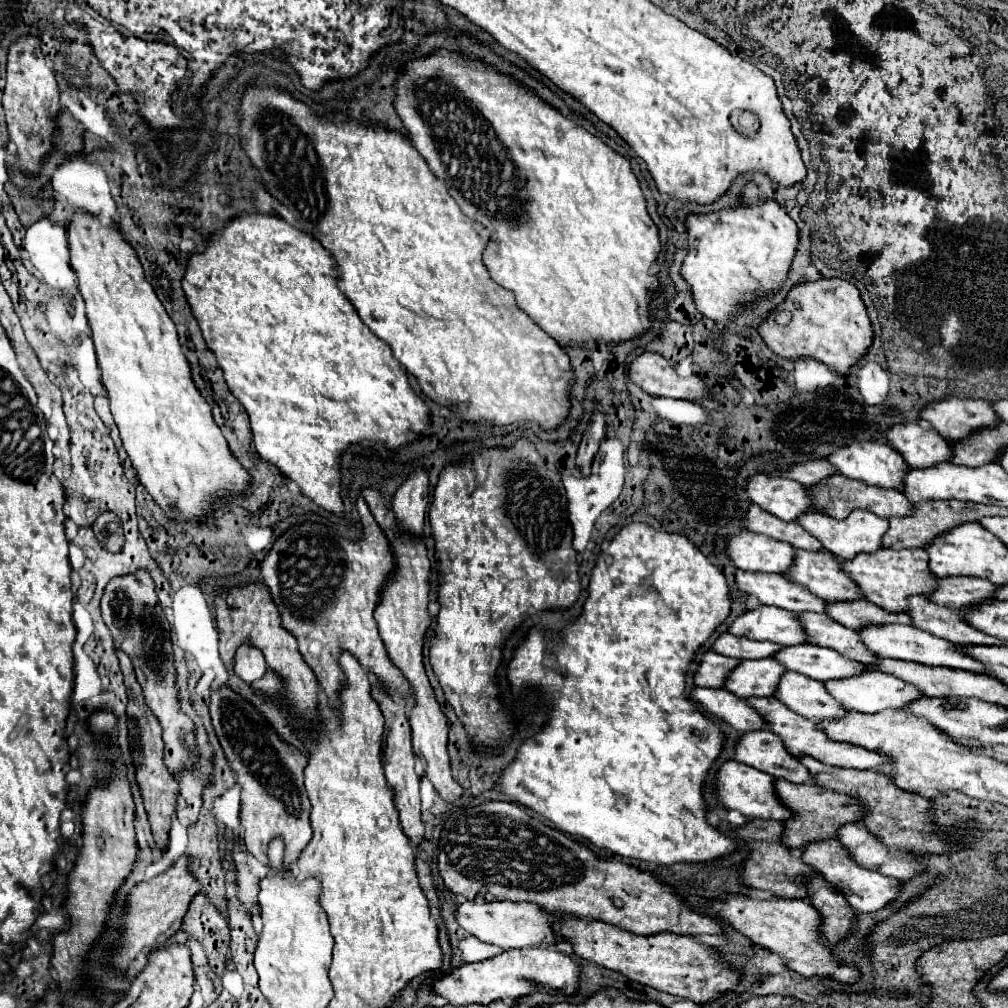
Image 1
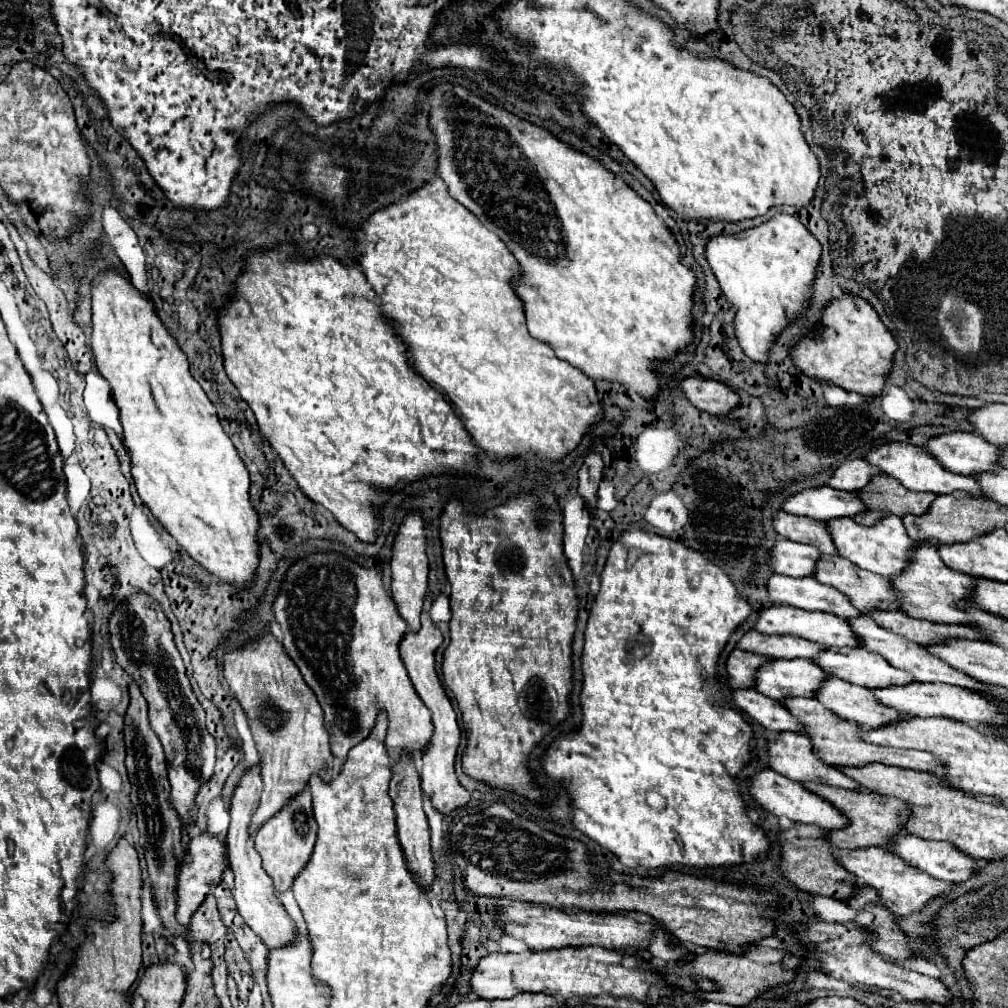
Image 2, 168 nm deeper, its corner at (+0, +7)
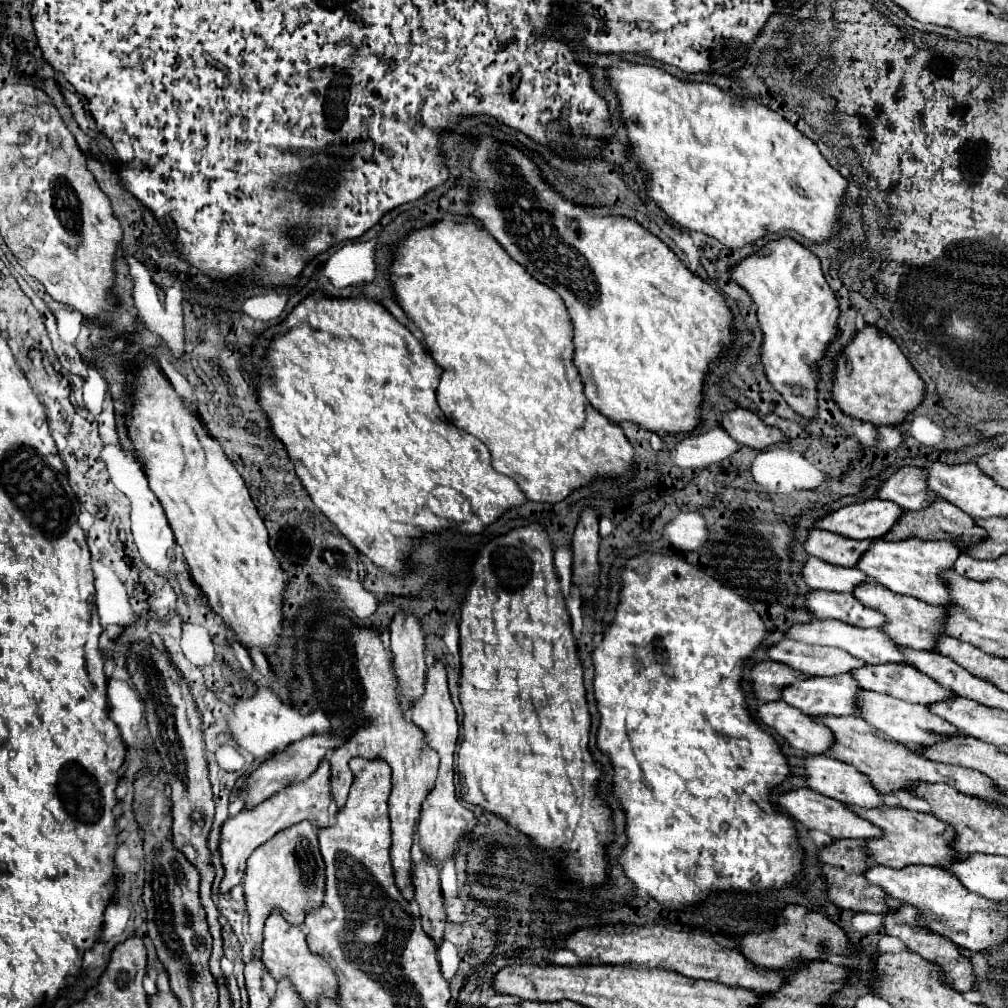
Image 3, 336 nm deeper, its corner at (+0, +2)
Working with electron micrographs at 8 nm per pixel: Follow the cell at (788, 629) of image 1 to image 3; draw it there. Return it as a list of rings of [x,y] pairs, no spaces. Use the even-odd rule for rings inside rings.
[[[812,620],[806,624],[792,624],[786,632],[784,638],[792,638],[796,642],[808,642],[808,644],[818,644],[818,646],[834,646],[840,650],[846,650],[848,654],[852,654],[854,658],[860,658],[866,664],[882,664],[882,662],[906,662],[902,658],[902,654],[896,648],[896,642],[890,640],[886,634],[882,634],[878,628],[872,630],[856,630],[856,626],[848,626],[844,622],[836,622],[836,620]]]

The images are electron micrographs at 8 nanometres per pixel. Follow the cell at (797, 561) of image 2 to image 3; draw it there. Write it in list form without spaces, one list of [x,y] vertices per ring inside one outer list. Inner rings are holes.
[[[808,556],[800,570],[800,578],[812,590],[832,590],[832,592],[852,592],[854,586],[866,582],[866,574],[862,574],[858,568],[834,566],[816,556]]]

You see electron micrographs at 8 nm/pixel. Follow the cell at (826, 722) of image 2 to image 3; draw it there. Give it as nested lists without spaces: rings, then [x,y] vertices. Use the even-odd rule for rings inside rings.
[[[812,716],[812,720],[828,726],[834,734],[834,742],[832,742],[828,754],[832,758],[860,770],[878,792],[902,790],[908,782],[924,780],[924,782],[946,782],[964,794],[978,796],[978,798],[984,798],[990,802],[1000,800],[1000,792],[994,788],[994,784],[988,776],[984,776],[976,770],[970,770],[970,768],[958,768],[952,764],[940,764],[940,762],[932,762],[928,758],[922,758],[922,756],[914,754],[912,750],[908,750],[904,744],[886,738],[884,734],[880,734],[876,728],[866,724],[858,716],[824,716],[824,718]]]

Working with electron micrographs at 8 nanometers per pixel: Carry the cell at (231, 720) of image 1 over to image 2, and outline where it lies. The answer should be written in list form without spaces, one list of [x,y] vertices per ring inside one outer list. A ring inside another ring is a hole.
[[[304,789],[296,801],[288,801],[288,809],[282,809],[270,821],[266,821],[256,833],[256,851],[262,857],[264,871],[272,877],[276,893],[284,893],[292,887],[298,873],[310,861],[312,849],[316,843],[316,821],[310,805],[310,793]]]

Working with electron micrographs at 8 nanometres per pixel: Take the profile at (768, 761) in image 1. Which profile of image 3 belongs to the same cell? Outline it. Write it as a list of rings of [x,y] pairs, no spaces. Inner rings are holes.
[[[808,754],[802,758],[802,768],[806,772],[806,786],[814,792],[864,808],[882,806],[870,780],[844,762],[826,754]]]

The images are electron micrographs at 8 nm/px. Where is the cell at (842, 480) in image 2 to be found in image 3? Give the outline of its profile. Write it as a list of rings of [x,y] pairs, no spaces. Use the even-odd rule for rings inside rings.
[[[902,466],[896,474],[892,474],[886,482],[878,486],[876,498],[896,502],[904,510],[920,510],[928,506],[932,498],[938,498],[938,494],[926,486],[926,476],[922,468]]]

